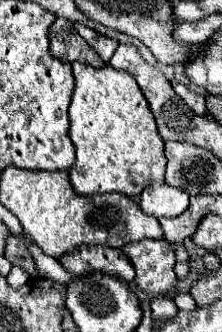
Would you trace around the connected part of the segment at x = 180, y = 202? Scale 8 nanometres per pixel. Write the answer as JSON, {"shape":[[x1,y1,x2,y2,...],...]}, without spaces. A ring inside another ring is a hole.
{"shape":[[151,184,141,192,143,212,155,218,175,218,181,216,189,206,189,196,181,188,171,188,167,184]]}

